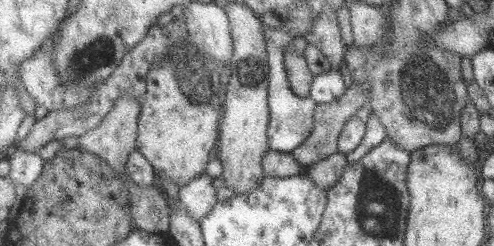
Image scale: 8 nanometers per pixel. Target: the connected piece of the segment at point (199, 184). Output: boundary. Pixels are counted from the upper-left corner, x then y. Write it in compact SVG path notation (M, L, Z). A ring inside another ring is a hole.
M207 173L181 186L178 196L185 210L200 223L203 218L212 214L214 206L219 202L217 201L217 188L213 186L213 178Z

